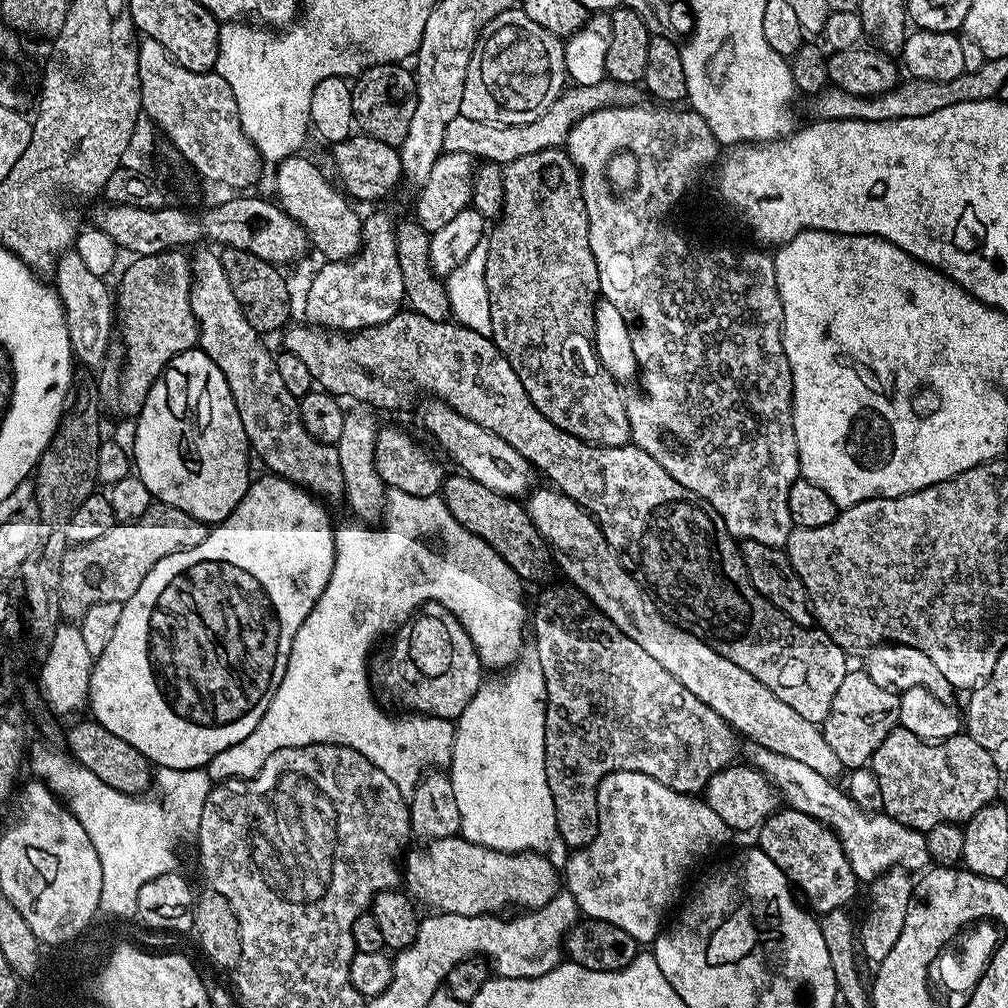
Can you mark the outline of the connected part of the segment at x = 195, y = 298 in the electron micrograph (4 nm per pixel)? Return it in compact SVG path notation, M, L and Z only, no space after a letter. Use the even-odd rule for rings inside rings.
M214 251L200 252L191 257L192 261L192 293L190 294L190 306L194 310L196 325L200 331L198 347L205 352L222 370L222 378L226 378L226 386L230 386L230 394L238 406L238 418L242 418L242 430L246 430L249 449L265 464L267 471L273 476L280 476L289 480L291 484L297 484L306 489L313 496L319 498L325 505L333 506L345 499L344 479L342 478L342 466L338 458L338 450L334 444L319 444L314 438L310 438L302 418L300 417L300 405L298 398L286 390L282 377L278 374L276 356L268 353L264 345L265 337L246 322L246 314L234 298L234 290L230 290L230 278L226 278L226 270L222 266L219 255Z

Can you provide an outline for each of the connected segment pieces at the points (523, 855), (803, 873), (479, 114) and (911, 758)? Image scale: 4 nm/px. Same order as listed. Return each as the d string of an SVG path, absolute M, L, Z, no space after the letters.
M457 834L454 836L447 836L442 840L433 840L427 845L428 852L412 852L408 857L405 855L402 860L402 884L413 901L419 902L421 905L429 904L429 909L435 910L437 913L449 912L450 914L466 914L467 916L482 916L485 914L496 914L501 910L508 910L511 904L517 904L517 909L531 910L534 908L541 908L550 902L550 898L554 898L557 892L561 891L562 880L558 875L558 868L551 864L550 861L544 857L540 852L499 852L498 850L490 850L489 848L480 848L476 844L471 844L470 841L465 840L463 836Z
M784 806L765 818L758 829L758 835L760 851L766 854L766 858L770 858L770 862L774 862L774 866L778 866L778 870L782 870L793 889L801 888L804 891L805 898L809 900L807 903L817 913L849 907L848 903L856 896L858 881L842 842L826 825L809 814Z
M515 6L491 20L476 41L470 66L466 70L466 82L462 86L460 115L501 126L529 124L550 110L565 87L564 46L561 37L550 34L550 30L542 30L538 22L530 22L530 18L526 18L526 14Z
M897 726L890 730L890 734L886 734L884 741L872 755L870 769L875 774L881 790L882 812L903 826L925 833L939 824L963 825L971 816L978 814L978 810L982 810L999 797L1002 777L996 769L996 758L966 734L957 734L929 743Z

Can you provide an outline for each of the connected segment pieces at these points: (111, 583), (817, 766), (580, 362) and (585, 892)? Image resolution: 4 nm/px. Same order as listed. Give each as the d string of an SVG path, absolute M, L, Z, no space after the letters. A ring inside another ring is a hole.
M153 503L140 520L113 524L102 538L69 547L60 567L60 610L65 617L82 618L96 604L123 604L138 590L142 578L162 558L190 550L208 537L210 528L203 520L169 504Z
M550 486L543 487L527 495L524 507L537 532L551 548L555 565L560 566L567 583L587 596L593 607L624 636L636 642L745 741L794 758L830 781L841 775L840 763L834 750L830 750L821 725L802 718L802 714L782 702L768 686L713 650L699 635L696 637L664 619L653 595L612 551L595 517L564 493Z
M549 150L538 154L526 154L526 158L518 158L514 162L503 165L504 176L504 205L501 208L499 219L495 221L490 235L486 240L488 253L486 254L486 290L490 298L490 322L492 323L492 340L498 346L498 350L510 362L514 374L522 382L526 394L530 394L530 402L538 406L538 410L554 426L574 434L574 438L585 440L588 444L598 447L622 447L629 443L632 431L628 425L629 411L624 406L624 400L620 397L621 385L612 379L612 375L600 364L596 356L594 337L594 314L592 309L598 299L600 279L598 278L598 266L594 262L594 254L590 250L590 230L588 229L588 215L584 205L584 187L580 181L580 169L577 168L571 156L564 150Z
M611 772L606 774L606 778L602 778L602 782L598 786L597 806L598 822L600 823L597 837L589 845L586 845L585 848L575 849L571 853L572 857L565 862L564 868L562 864L563 883L566 885L566 890L574 898L574 902L580 907L581 913L587 919L610 922L612 925L626 930L626 934L630 934L630 938L634 938L637 945L651 945L652 941L660 935L665 927L666 919L664 920L664 915L671 910L672 903L679 898L680 891L684 888L684 879L687 878L688 871L695 864L702 863L711 852L718 851L727 842L730 830L726 826L726 822L722 822L722 818L718 818L718 814L714 814L714 810L710 810L710 806L703 799L686 792L670 790L670 786L662 786L662 782L658 782L658 778L650 778L650 774L638 774L637 772Z

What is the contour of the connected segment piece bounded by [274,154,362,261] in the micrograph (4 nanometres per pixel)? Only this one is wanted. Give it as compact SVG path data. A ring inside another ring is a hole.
M297 154L275 165L277 178L275 199L280 209L304 227L311 247L321 252L325 261L350 260L361 247L361 213L351 208L353 205L324 178L323 174L304 157Z

